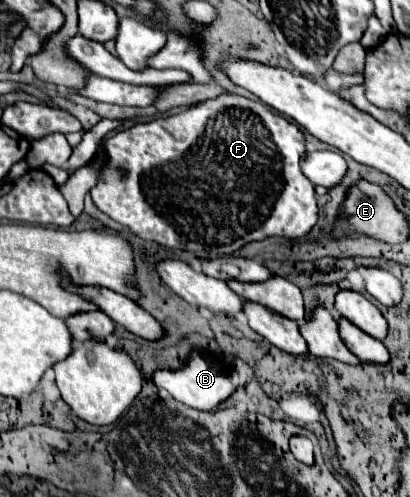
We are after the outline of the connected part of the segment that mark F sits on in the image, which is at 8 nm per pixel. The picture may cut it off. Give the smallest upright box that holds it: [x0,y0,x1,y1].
[91,92,317,256]

